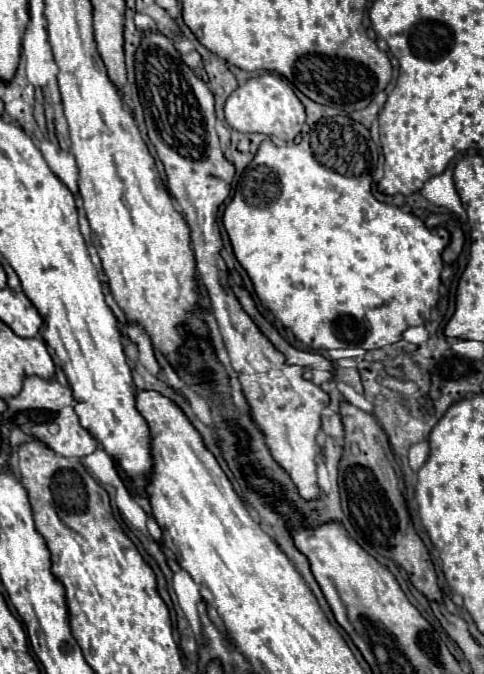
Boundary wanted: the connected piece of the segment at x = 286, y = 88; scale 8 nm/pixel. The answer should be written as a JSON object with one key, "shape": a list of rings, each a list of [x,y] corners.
{"shape":[[[270,72],[254,76],[238,86],[226,100],[224,114],[226,122],[238,132],[260,132],[266,136],[278,136],[282,140],[294,140],[306,122],[306,110],[294,94],[290,82]]]}

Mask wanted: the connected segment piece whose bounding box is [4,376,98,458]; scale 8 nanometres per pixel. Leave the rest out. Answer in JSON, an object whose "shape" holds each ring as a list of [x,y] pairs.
{"shape":[[[28,376],[22,392],[8,400],[8,414],[4,414],[4,418],[8,418],[10,426],[20,428],[24,436],[34,436],[48,444],[56,454],[66,458],[84,458],[98,448],[98,442],[86,428],[82,428],[74,406],[76,400],[68,386],[60,386],[56,380],[48,382],[38,376]]]}

